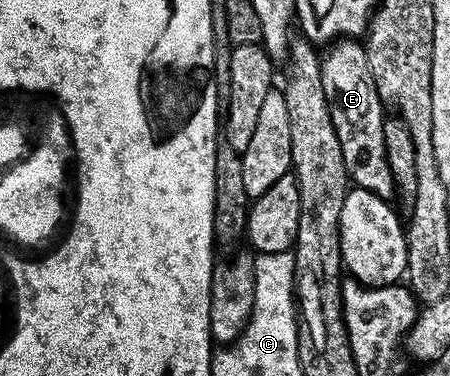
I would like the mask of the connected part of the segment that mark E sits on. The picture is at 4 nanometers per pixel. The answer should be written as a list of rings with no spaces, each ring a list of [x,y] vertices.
[[[340,38],[322,53],[319,65],[325,102],[329,102],[333,130],[337,130],[337,142],[341,142],[341,158],[345,158],[350,183],[390,201],[396,191],[393,174],[385,158],[385,105],[377,94],[377,86],[369,70],[366,47],[358,39]]]

